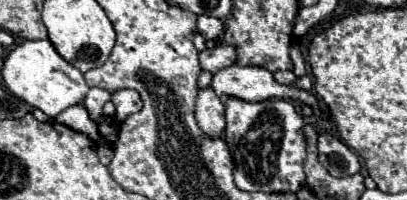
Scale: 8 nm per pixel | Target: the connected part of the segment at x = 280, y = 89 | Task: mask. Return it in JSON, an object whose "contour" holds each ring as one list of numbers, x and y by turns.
{"contour":[[228,66,212,76,212,90,220,98,238,98,244,102,262,102,270,98,300,100,312,108,320,108,318,98,312,92,296,86,278,84,272,72,254,66]]}

